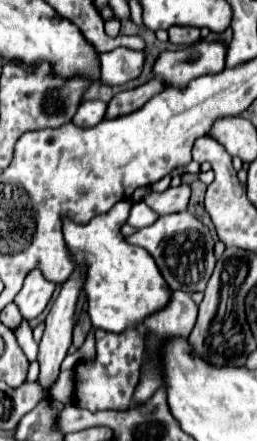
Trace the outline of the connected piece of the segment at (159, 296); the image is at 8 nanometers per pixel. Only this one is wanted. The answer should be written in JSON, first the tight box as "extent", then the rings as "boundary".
{"extent":[60,200,169,371],"boundary":[[[131,200],[117,202],[109,212],[93,218],[89,224],[75,224],[69,218],[63,218],[63,236],[71,260],[75,262],[75,270],[83,268],[83,292],[87,294],[87,314],[91,318],[92,330],[80,349],[73,345],[61,364],[60,371],[72,369],[82,358],[93,359],[96,354],[96,330],[107,332],[123,332],[125,328],[139,326],[149,314],[161,310],[169,302],[169,286],[161,278],[155,260],[139,246],[131,246],[125,242],[121,234],[121,226],[129,218]]]}

